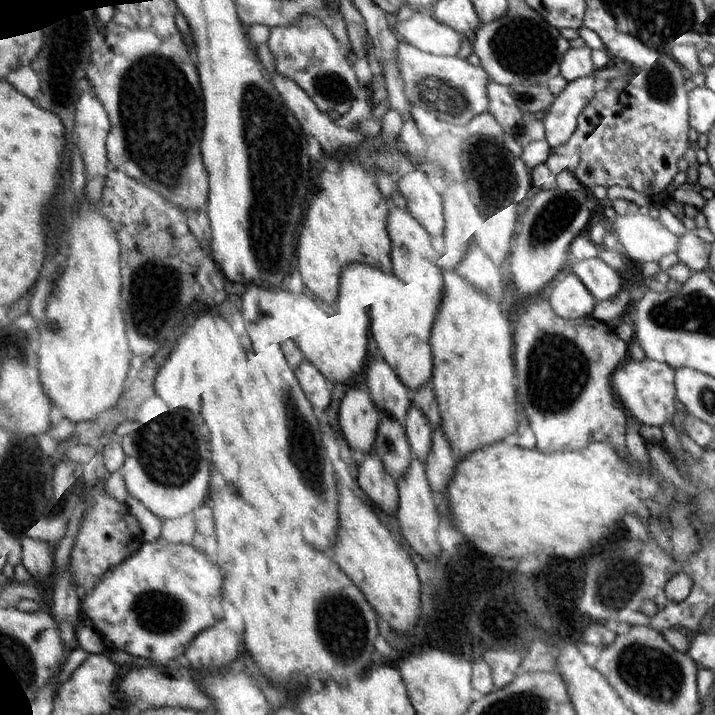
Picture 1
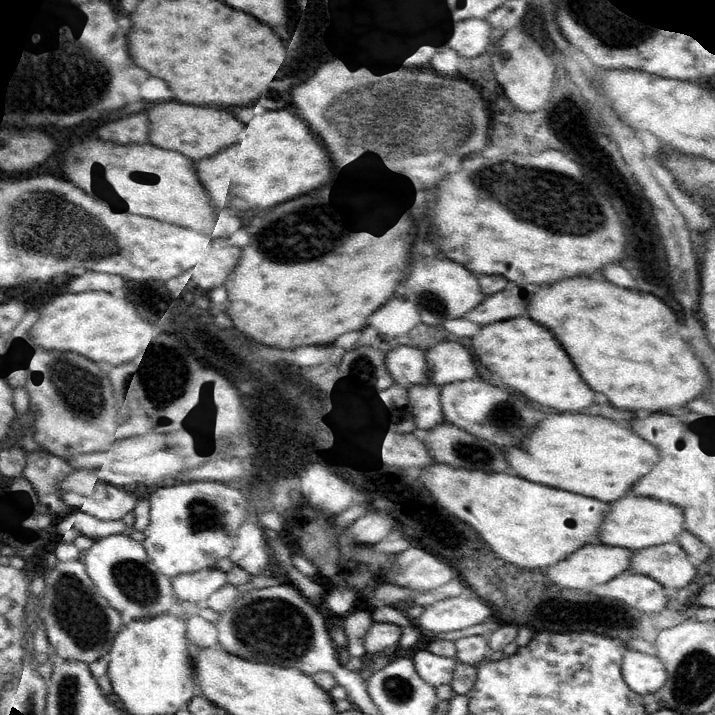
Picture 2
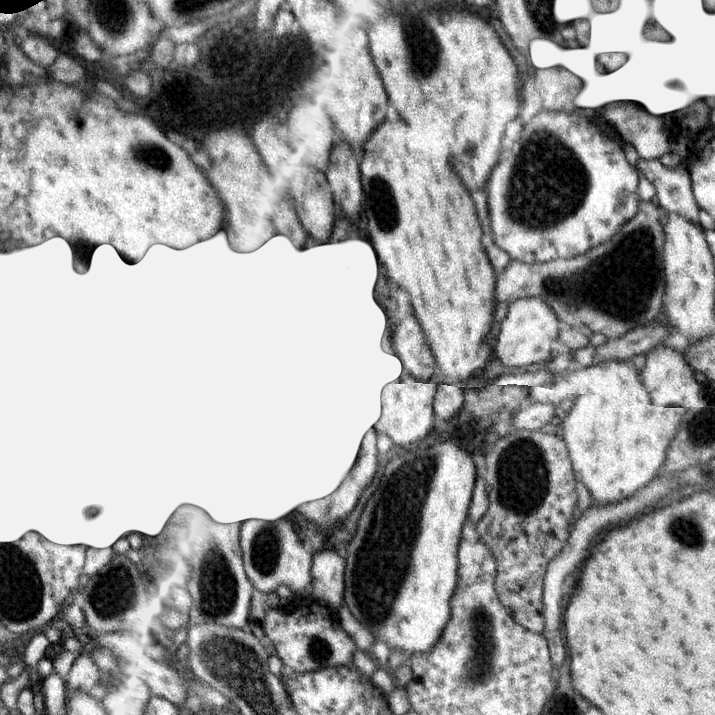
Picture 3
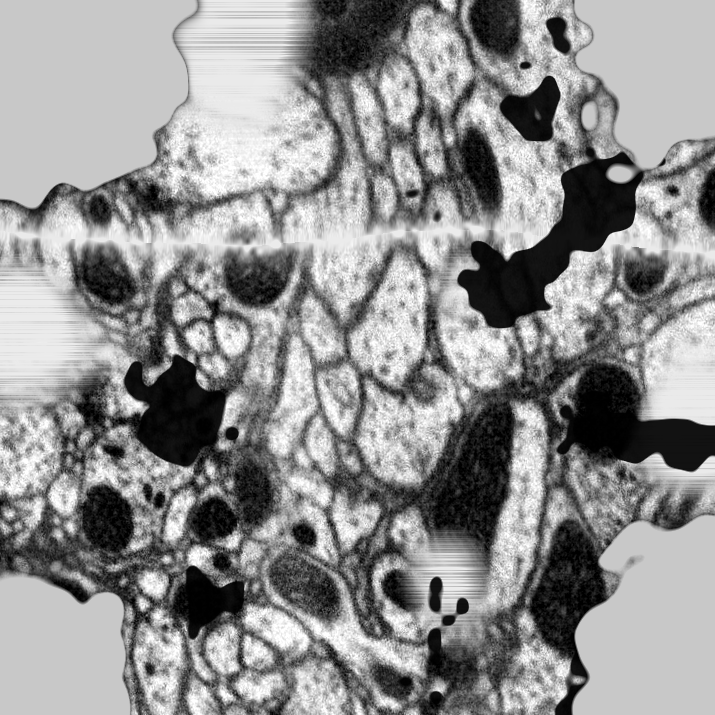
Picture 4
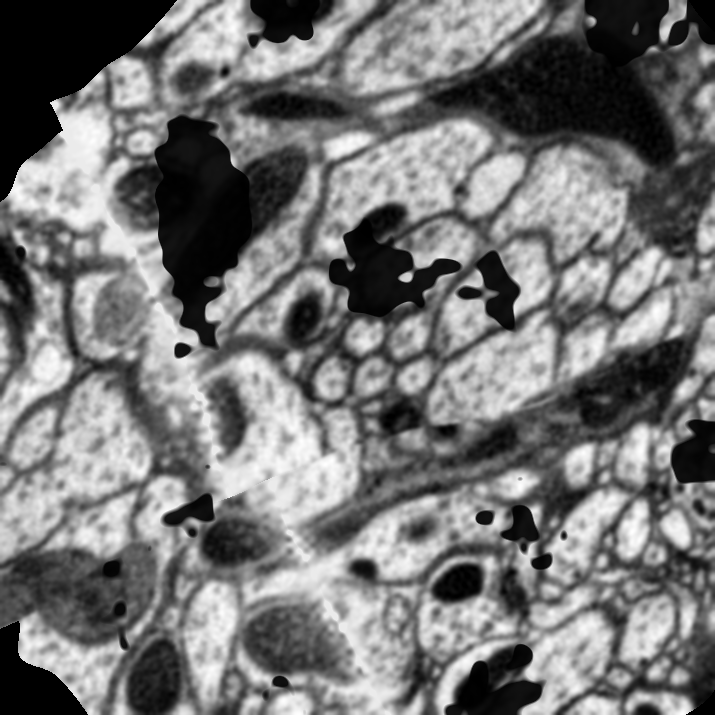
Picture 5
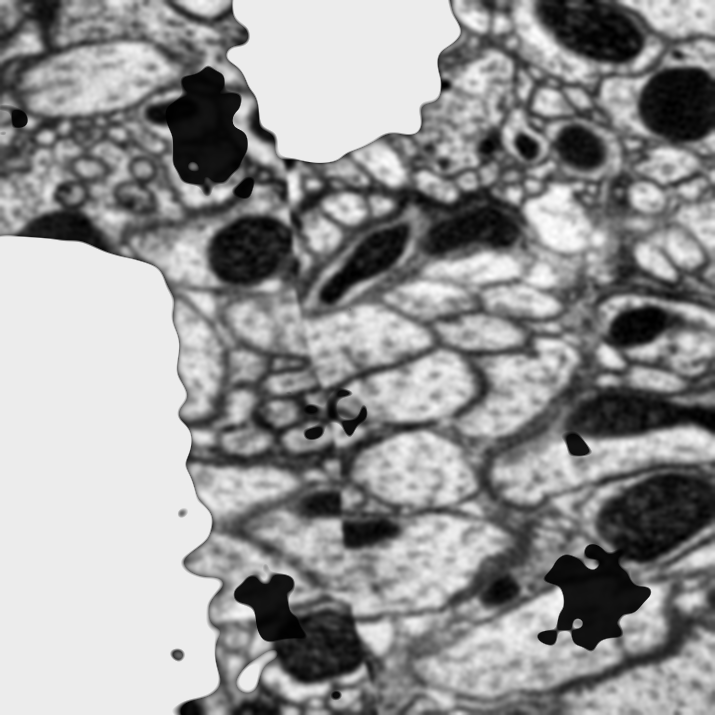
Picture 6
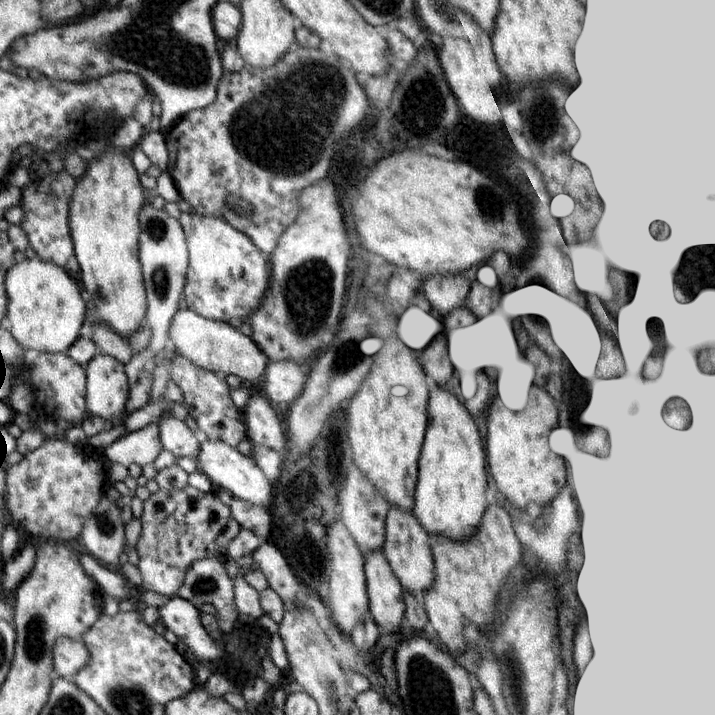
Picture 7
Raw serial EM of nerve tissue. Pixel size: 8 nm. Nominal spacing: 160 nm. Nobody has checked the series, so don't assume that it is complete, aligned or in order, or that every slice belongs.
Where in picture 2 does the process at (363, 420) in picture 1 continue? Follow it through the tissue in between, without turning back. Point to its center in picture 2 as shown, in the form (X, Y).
(449, 362)

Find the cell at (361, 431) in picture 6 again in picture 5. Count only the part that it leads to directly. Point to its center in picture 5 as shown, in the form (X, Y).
(409, 337)

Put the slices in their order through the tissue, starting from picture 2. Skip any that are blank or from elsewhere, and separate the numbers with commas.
2, 5, 7, 6, 1, 4, 3

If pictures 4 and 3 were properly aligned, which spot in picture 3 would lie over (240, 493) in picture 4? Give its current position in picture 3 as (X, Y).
(150, 570)

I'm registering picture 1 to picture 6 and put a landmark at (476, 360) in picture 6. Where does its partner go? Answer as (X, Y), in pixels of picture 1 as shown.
(366, 225)

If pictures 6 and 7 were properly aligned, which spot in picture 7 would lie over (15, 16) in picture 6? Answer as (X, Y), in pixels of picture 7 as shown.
(29, 121)

